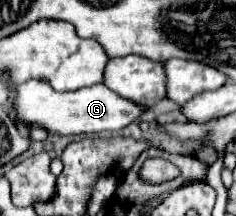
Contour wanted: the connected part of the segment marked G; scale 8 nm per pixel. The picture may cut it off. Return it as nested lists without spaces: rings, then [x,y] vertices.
[[[25,81],[17,87],[17,117],[21,117],[21,121],[29,121],[29,125],[33,127],[43,127],[49,129],[49,133],[59,133],[59,135],[119,131],[139,121],[139,117],[147,109],[149,107],[123,99],[107,85],[93,85],[93,87],[77,89],[73,93],[59,93],[45,81]]]

